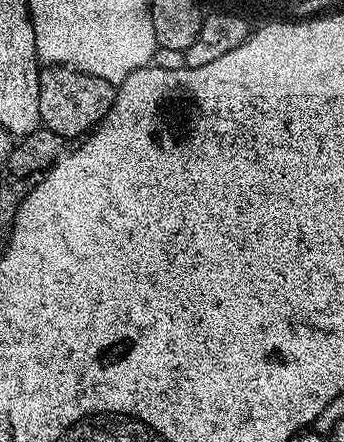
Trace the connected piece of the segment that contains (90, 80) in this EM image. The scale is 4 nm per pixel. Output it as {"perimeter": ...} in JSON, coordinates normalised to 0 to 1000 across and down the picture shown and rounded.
{"perimeter":[[[189,147],[125,154],[113,163],[110,186],[122,283],[195,314],[235,312],[282,287],[302,260],[314,260],[337,208],[334,186],[305,183],[279,170],[256,170],[218,156],[195,156]]]}

